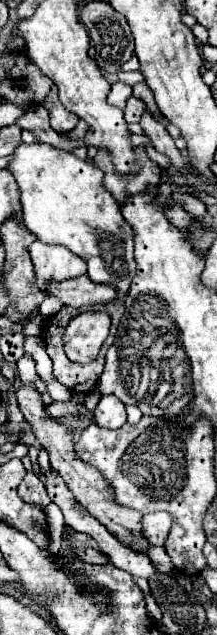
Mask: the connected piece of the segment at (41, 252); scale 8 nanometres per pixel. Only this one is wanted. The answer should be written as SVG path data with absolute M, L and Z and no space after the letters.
M35 240L29 246L29 254L35 266L35 276L41 288L45 290L45 282L49 278L57 280L69 280L75 276L81 276L87 272L87 266L81 258L75 258L71 250L65 250L65 246L55 244L43 244L41 240Z

